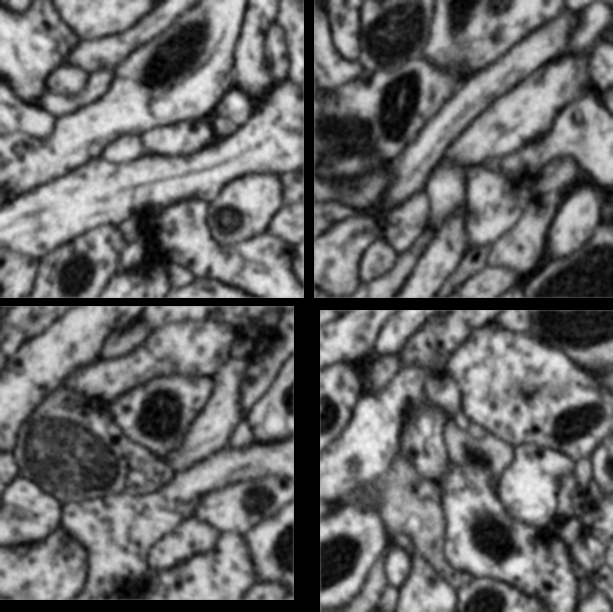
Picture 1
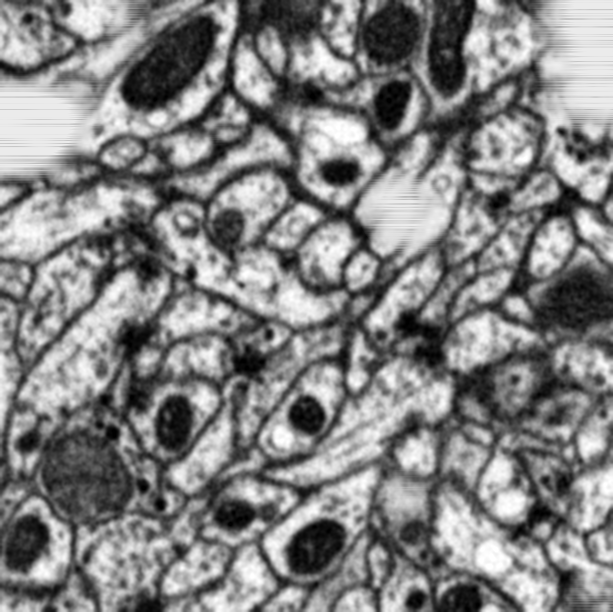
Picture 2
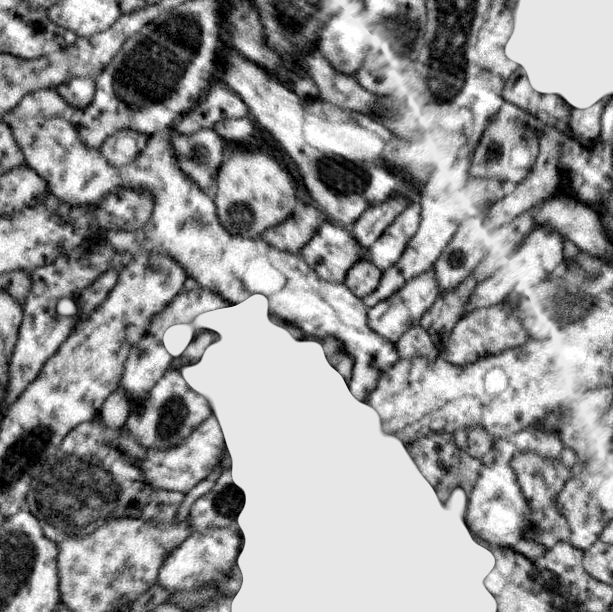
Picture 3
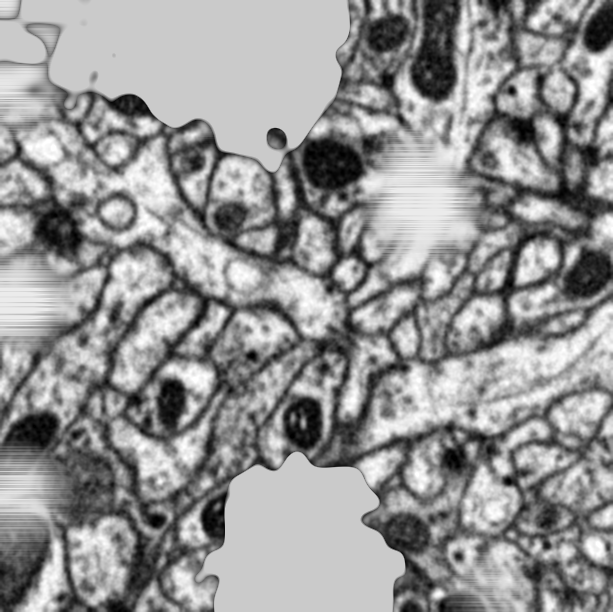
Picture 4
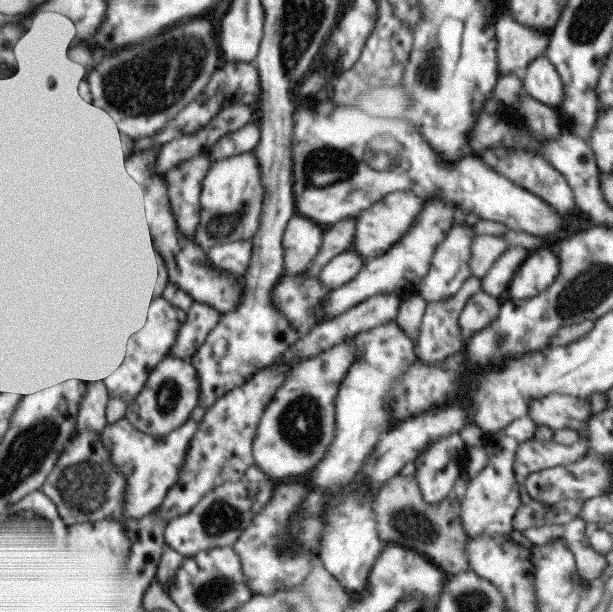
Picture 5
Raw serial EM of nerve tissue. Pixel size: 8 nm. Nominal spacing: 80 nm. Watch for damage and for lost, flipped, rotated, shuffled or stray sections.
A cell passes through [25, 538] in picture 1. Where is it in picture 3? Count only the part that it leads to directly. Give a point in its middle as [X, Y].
[16, 577]

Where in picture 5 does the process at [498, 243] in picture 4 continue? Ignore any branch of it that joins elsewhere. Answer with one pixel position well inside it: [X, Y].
[485, 251]

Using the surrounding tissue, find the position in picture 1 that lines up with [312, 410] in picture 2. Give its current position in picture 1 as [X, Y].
[327, 411]

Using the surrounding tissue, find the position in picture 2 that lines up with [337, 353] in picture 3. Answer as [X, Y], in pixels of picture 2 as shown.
[330, 353]

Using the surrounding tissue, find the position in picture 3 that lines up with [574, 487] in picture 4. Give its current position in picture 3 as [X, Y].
[574, 500]

